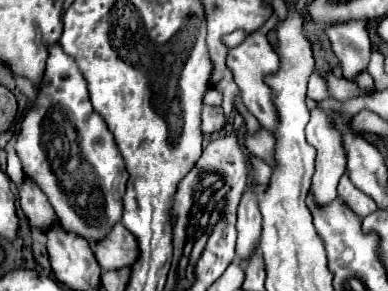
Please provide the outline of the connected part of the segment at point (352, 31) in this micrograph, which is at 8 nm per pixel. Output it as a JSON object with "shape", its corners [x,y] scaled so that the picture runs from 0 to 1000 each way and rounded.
{"shape":[[[897,69],[840,89],[840,124],[851,131],[856,172],[876,206],[887,268],[897,275],[938,241],[954,206],[954,131],[943,82],[948,69]]]}

